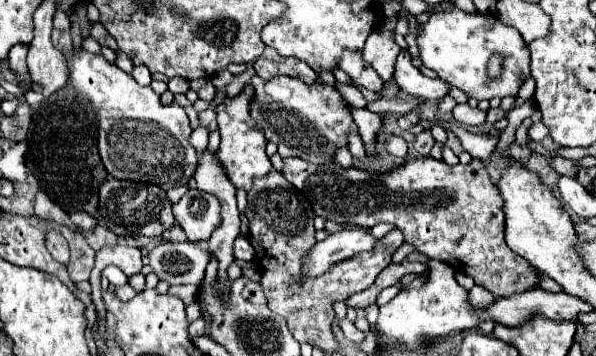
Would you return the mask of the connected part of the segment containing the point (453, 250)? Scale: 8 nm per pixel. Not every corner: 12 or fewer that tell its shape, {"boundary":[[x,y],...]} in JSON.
{"boundary":[[285,158],[317,216],[389,222],[495,296],[537,286],[479,160]]}

